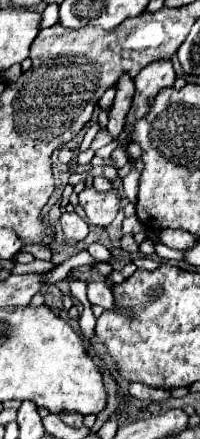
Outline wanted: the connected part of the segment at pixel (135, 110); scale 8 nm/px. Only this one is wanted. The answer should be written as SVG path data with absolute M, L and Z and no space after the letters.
M158 60L156 64L148 64L140 70L140 74L134 78L136 82L136 94L132 108L128 112L128 128L134 120L142 118L148 112L148 102L156 96L160 88L170 88L176 80L176 72L172 68L170 60Z

